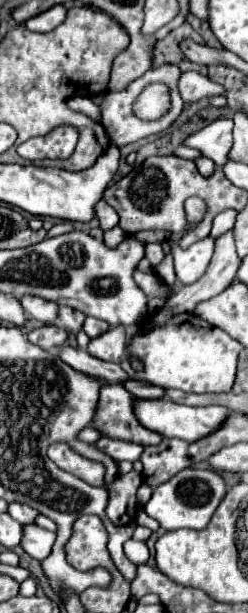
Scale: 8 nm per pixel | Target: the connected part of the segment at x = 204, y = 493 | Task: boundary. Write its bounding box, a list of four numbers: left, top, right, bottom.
[147,469,225,531]

